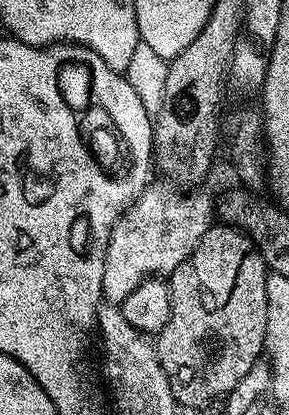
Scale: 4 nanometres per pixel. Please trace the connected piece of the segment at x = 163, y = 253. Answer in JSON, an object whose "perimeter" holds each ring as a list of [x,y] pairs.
{"perimeter":[[[153,182],[133,199],[132,203],[124,209],[116,223],[112,225],[108,236],[108,249],[104,252],[102,263],[104,273],[102,274],[103,299],[109,305],[118,306],[124,299],[133,293],[143,280],[149,278],[164,278],[174,271],[202,242],[202,238],[208,233],[208,229],[214,223],[214,200],[208,197],[204,190],[181,190],[171,183]]]}

